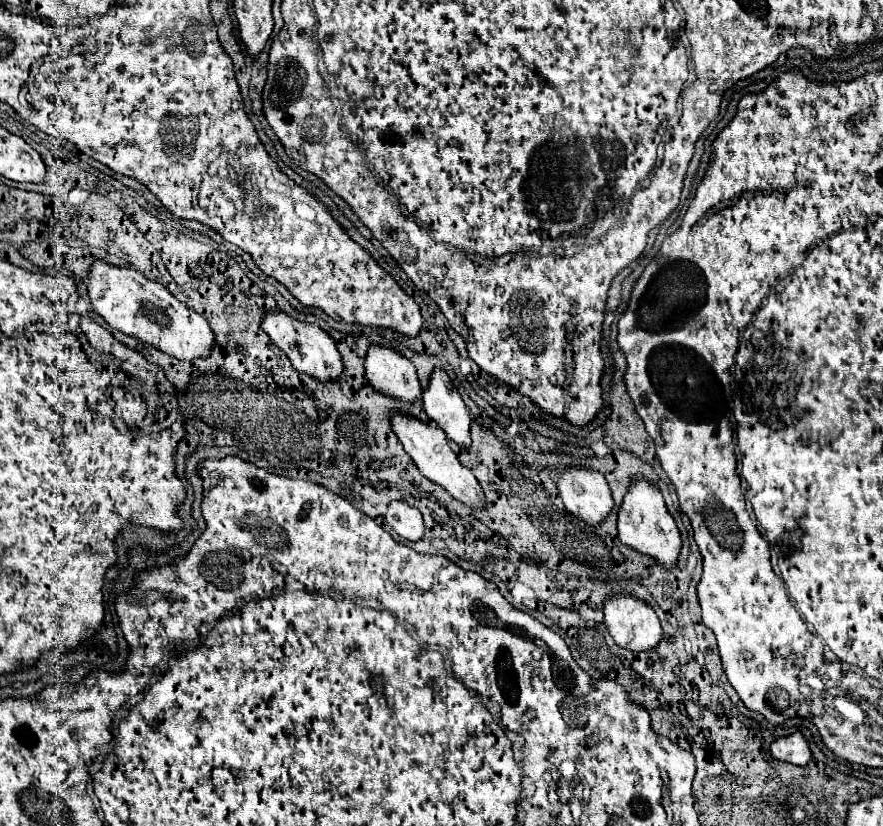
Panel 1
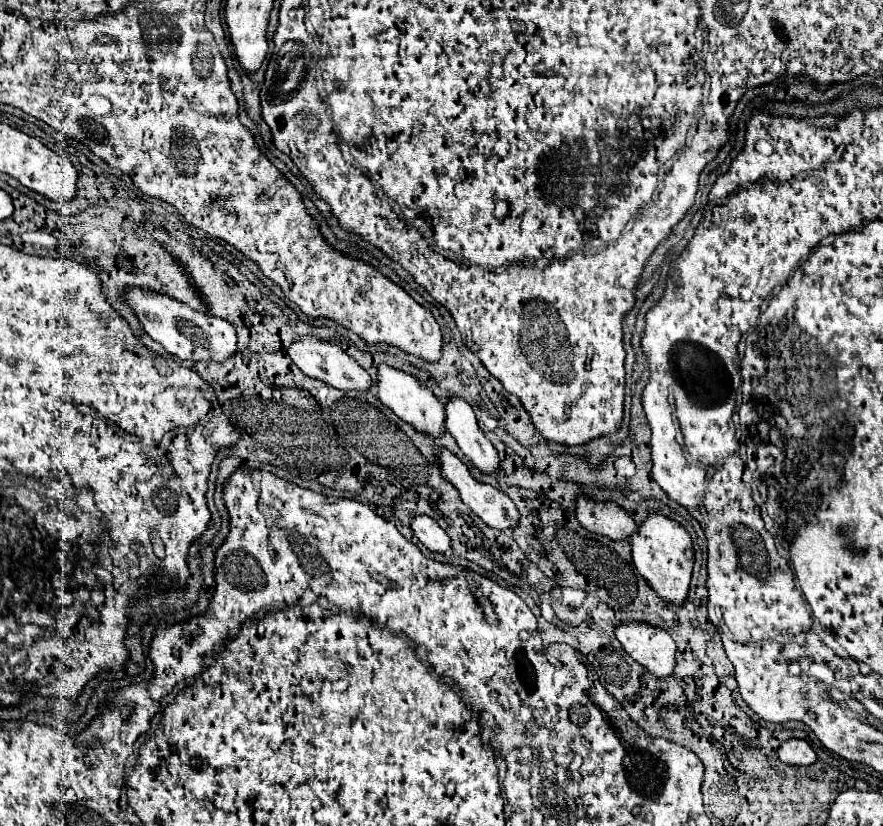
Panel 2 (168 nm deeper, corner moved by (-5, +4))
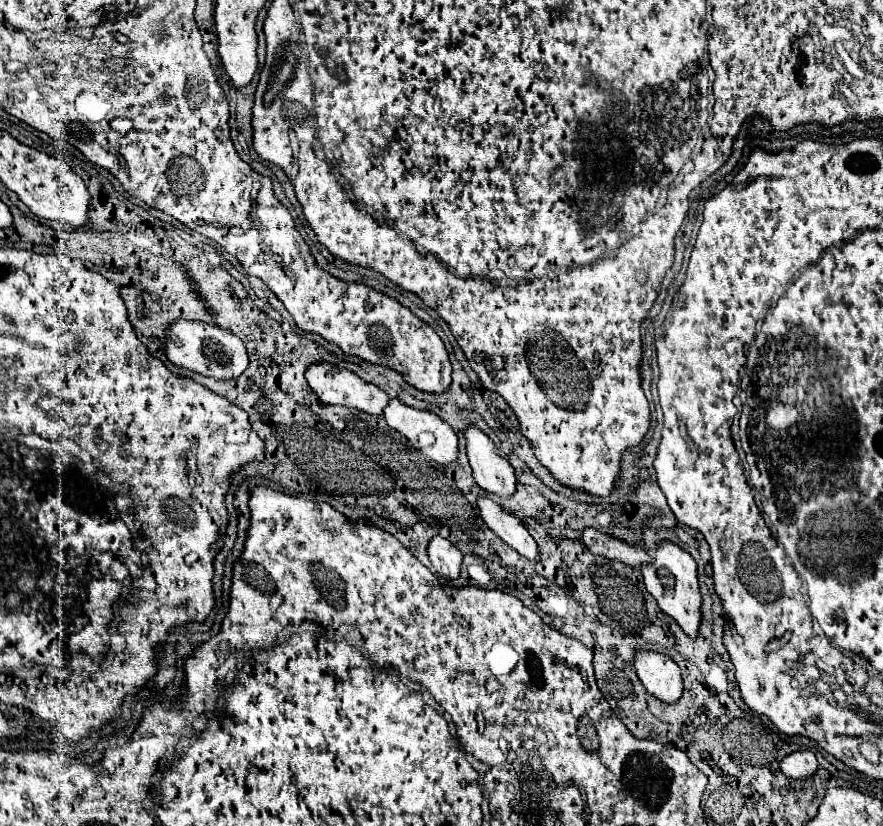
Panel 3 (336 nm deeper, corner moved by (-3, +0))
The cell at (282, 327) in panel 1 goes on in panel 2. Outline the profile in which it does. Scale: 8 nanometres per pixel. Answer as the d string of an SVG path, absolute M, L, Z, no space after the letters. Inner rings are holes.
M304 335L304 337L300 337L298 341L294 341L294 343L290 345L288 355L290 355L290 359L294 361L294 365L296 365L300 371L304 371L308 377L320 379L320 381L324 381L326 385L332 385L332 387L336 387L336 389L342 389L342 391L352 391L352 389L368 391L368 389L372 387L370 375L368 375L342 347L338 347L336 343L330 343L330 341L312 337L312 335Z

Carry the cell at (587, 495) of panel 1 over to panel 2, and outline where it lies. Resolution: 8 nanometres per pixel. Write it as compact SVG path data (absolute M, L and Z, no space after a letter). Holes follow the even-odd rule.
M580 495L576 501L576 519L584 529L618 541L628 539L638 529L628 511L618 503L594 501L586 495Z

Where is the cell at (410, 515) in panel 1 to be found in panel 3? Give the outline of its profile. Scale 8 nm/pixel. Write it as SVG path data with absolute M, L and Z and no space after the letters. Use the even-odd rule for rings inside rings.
M436 535L428 545L428 555L430 555L434 571L440 577L444 577L448 581L454 581L460 577L460 567L462 567L464 555L448 539Z

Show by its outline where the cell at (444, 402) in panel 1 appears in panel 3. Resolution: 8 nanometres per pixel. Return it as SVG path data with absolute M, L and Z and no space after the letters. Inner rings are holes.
M468 427L464 435L468 441L466 451L474 471L474 481L488 493L512 497L516 493L516 477L508 459L496 455L496 445L480 429Z

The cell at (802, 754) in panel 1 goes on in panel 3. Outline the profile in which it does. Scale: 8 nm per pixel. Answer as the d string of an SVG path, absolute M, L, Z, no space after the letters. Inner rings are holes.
M796 751L780 761L780 769L790 779L806 779L818 771L818 761L812 751Z

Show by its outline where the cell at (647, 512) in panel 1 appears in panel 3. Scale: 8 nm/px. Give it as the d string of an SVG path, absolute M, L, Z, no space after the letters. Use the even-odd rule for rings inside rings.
M660 543L654 553L654 565L642 567L642 575L648 593L658 601L660 609L670 615L690 639L698 637L702 621L702 595L698 587L696 561L692 559L692 555L680 549L676 543Z

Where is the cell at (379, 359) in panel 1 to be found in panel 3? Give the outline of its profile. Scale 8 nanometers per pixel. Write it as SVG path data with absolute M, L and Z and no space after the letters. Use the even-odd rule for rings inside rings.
M394 399L384 409L384 419L394 431L404 435L410 441L410 445L414 449L422 451L430 461L436 461L440 465L448 465L448 463L454 463L458 459L458 437L452 431L452 427L448 423L444 423L438 415L432 415L430 411L412 409L412 407Z

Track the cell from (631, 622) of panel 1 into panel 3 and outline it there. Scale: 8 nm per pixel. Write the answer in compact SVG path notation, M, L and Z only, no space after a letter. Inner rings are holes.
M638 651L634 669L644 685L644 689L658 697L662 703L676 703L682 697L684 683L680 677L678 665L662 655L650 651Z

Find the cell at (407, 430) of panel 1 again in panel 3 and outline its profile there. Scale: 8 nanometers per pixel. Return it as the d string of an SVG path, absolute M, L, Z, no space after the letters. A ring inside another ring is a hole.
M484 497L478 499L478 509L480 509L480 517L488 525L488 529L492 529L504 543L508 543L528 561L532 561L532 563L540 561L538 545L536 545L534 537L528 533L528 529L522 525L522 521L514 513L504 511L494 501L484 499Z

